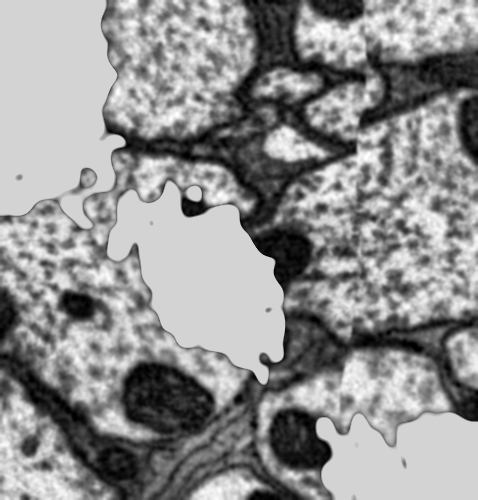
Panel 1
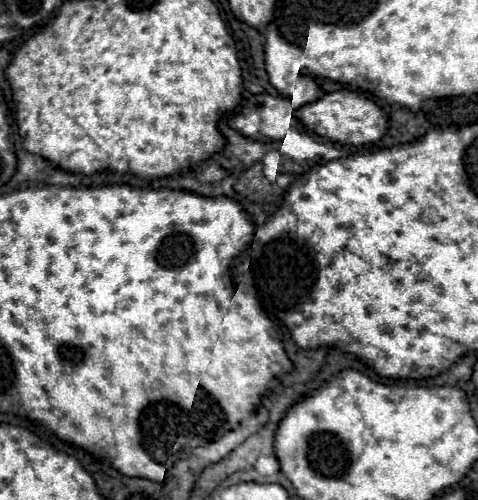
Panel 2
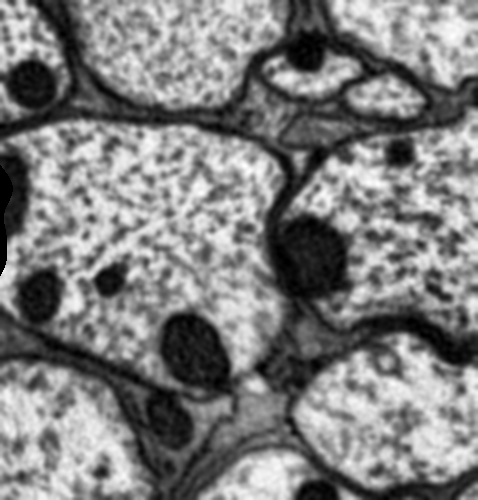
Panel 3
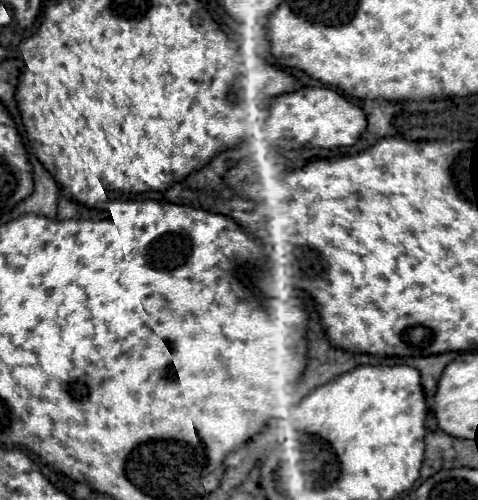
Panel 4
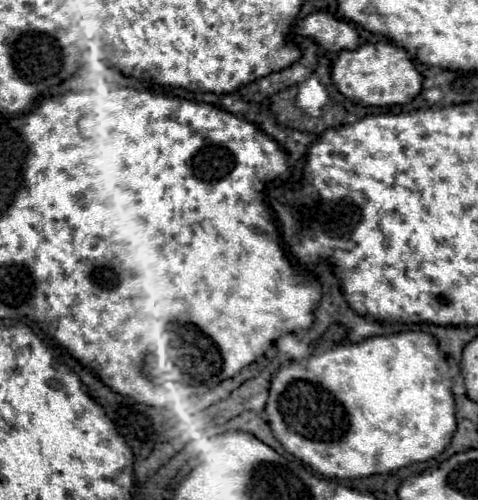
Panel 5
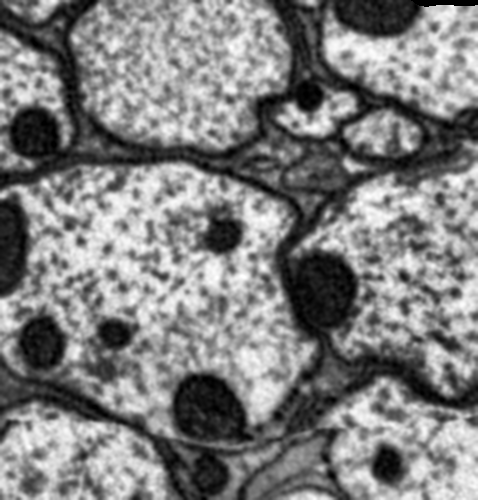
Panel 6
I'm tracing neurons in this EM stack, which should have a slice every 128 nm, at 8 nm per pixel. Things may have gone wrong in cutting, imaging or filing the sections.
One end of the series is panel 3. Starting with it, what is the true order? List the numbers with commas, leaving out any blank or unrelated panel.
3, 6, 2, 1, 5, 4

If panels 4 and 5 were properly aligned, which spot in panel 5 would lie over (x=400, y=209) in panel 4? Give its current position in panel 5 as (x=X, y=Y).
(x=449, y=169)

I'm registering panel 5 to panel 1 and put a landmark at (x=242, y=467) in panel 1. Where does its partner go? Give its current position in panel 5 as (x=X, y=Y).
(x=246, y=426)

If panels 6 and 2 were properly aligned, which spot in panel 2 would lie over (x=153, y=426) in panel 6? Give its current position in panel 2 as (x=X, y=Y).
(x=113, y=446)

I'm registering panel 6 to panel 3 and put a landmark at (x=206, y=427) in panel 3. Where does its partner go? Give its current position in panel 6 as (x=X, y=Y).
(x=238, y=466)

